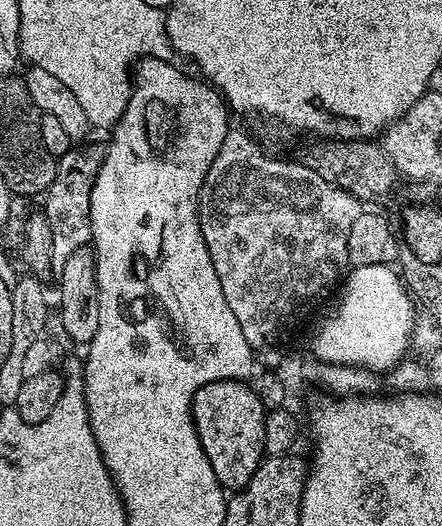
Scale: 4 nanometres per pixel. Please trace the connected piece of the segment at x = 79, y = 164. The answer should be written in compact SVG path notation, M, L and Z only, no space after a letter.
M85 143L73 146L56 161L54 182L50 182L48 191L43 193L44 220L48 223L48 248L53 265L59 266L74 254L74 250L89 247L92 238L90 222L90 194L94 190L96 172L104 161L104 148L101 145Z

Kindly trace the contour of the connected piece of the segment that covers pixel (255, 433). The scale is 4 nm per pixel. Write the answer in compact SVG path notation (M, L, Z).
M215 380L192 396L192 421L198 430L202 450L206 450L214 474L218 474L218 482L226 490L246 487L266 455L264 401L261 394L246 385L244 380Z

